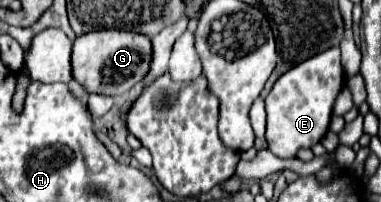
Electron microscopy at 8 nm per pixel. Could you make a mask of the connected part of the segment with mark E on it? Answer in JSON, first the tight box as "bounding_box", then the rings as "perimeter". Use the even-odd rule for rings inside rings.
{"bounding_box":[265,47,345,159],"perimeter":[[[331,47],[295,65],[285,75],[281,75],[265,99],[265,107],[267,107],[265,137],[269,141],[269,151],[273,151],[277,157],[287,159],[287,157],[295,157],[295,153],[303,147],[317,145],[329,131],[333,101],[343,85],[345,85],[345,75],[337,47]]]}

